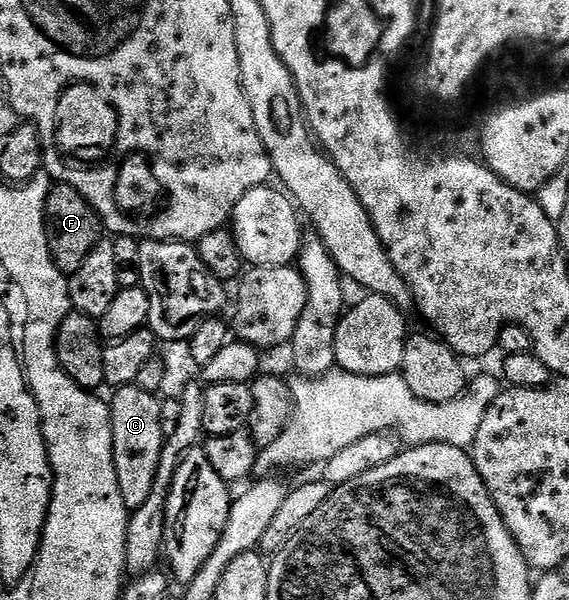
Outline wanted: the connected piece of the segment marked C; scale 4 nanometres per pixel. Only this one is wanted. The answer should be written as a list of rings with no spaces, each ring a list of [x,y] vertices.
[[[120,385],[109,400],[111,410],[111,434],[113,435],[113,459],[117,471],[117,483],[121,487],[121,499],[125,499],[128,510],[134,511],[145,503],[153,489],[155,475],[165,440],[163,410],[156,394],[143,391],[141,387]]]

